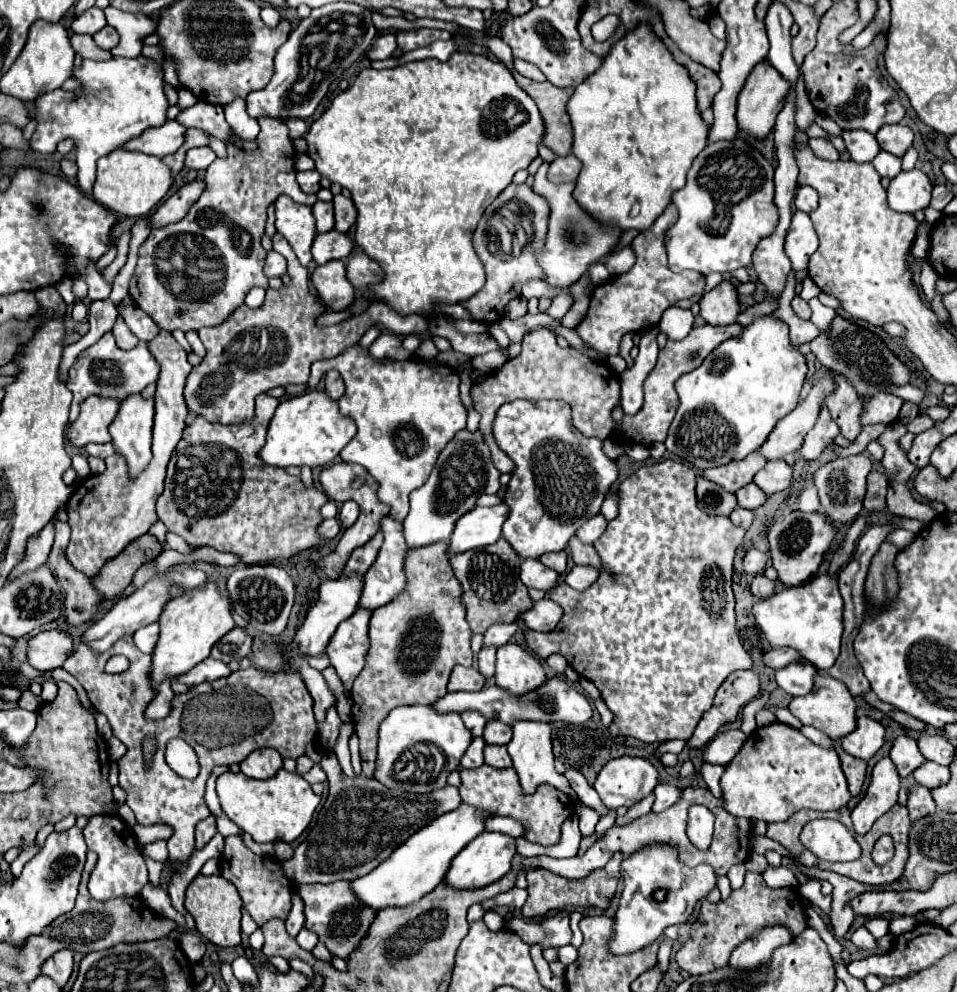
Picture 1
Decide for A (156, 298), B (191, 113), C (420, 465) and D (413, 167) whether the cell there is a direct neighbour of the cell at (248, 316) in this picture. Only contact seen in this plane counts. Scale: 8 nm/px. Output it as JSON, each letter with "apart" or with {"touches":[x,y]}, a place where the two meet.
{"A":{"touches":[223,321]},"B":"apart","C":{"touches":[327,358]},"D":{"touches":[399,313]}}

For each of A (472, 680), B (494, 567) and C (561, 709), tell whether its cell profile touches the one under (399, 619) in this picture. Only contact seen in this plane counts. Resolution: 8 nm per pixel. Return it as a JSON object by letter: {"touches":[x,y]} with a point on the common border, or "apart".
{"A":{"touches":[451,671]},"B":{"touches":[460,594]},"C":{"touches":[438,698]}}

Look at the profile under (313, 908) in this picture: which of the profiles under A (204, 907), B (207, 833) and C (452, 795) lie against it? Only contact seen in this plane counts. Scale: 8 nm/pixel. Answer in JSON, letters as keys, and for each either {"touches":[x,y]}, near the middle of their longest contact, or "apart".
{"A":"apart","B":"apart","C":{"touches":[322,883]}}

